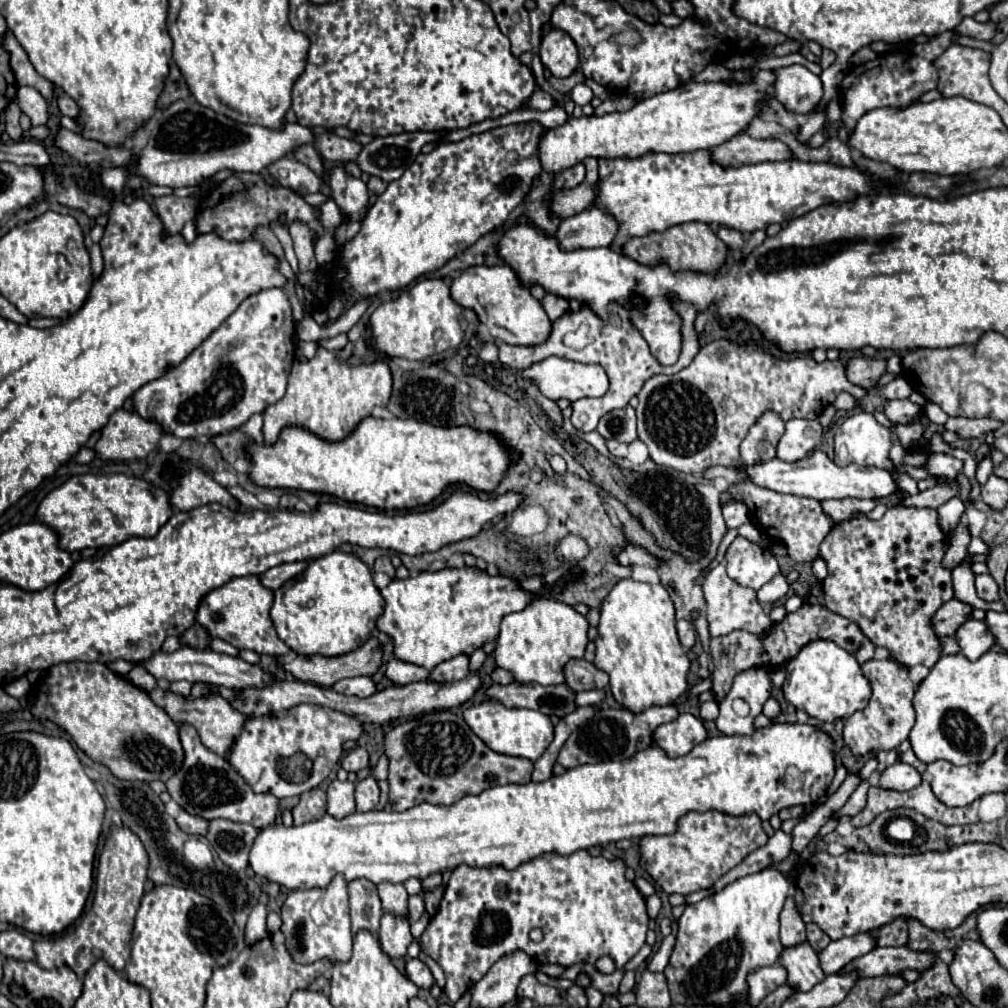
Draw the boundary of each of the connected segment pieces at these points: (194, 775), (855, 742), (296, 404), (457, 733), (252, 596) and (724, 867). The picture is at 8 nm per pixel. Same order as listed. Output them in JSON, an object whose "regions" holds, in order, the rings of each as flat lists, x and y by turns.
{"regions":[[[180,725,178,731,184,749,184,761,182,767,166,781,166,789,186,813,202,817,206,821,220,817,236,823,250,823,258,829,274,823,280,805,278,797,272,797,270,793,254,793,252,787,236,773,236,769,232,769,232,765,224,757,212,753,202,745,192,725]],[[872,659,864,663,862,673,872,685,872,697,868,705,860,713,850,715,844,725,844,743,850,747,854,757,862,757,880,749,898,747,902,741,908,739,908,733,914,725,914,707,912,707,914,683,908,677,908,673,900,669,898,663,888,659,886,661]],[[318,349,310,361,296,361,292,365,286,395,264,411,264,441,276,441,284,425,304,425,304,429,312,429,312,433,320,433,320,437,328,437,328,441,340,441,340,437,348,437,376,405,386,407,390,391,392,375,384,361,346,367,346,359,340,359,338,353]],[[432,711,396,725,384,737,384,755,390,763,388,785,394,811,410,809,422,801,452,805,468,793,476,795,494,785,528,783,534,767,528,759,494,753,472,733,460,715,450,711]],[[256,575,250,577,236,577,228,581,226,585,206,593,198,605,196,621,218,639,228,641,230,645,238,649,252,649,260,655,274,655,280,657,288,653,290,649,284,645,284,641,278,639,276,629,270,619,270,607,272,607,274,593,270,589,264,589,260,585,260,579]],[[692,811,680,817,676,833,640,837,640,865,666,893,694,893,712,887,724,873,768,841,756,813,732,817,720,811]]]}

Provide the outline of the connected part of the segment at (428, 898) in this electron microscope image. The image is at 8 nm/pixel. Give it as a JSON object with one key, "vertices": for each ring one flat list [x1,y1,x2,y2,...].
{"vertices":[[436,887,436,891,422,895,422,897,424,897,424,903,426,903,426,911,428,911,430,915,436,913,438,903,440,903,440,899,442,899,442,893,444,893,444,887]]}

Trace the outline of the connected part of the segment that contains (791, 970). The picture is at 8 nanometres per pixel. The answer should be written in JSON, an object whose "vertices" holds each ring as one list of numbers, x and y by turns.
{"vertices":[[808,941,798,943,796,947,784,947,784,953,780,953,780,965,788,971,786,983,796,991,810,991,818,981,824,979,818,953]]}

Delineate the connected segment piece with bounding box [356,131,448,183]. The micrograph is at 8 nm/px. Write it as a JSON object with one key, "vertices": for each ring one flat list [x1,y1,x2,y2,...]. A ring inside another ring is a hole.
{"vertices":[[400,133,390,137,376,137,372,143,364,145,356,163,362,171,376,175,384,181,400,179,404,169,412,165,424,143,434,143,448,133]]}

